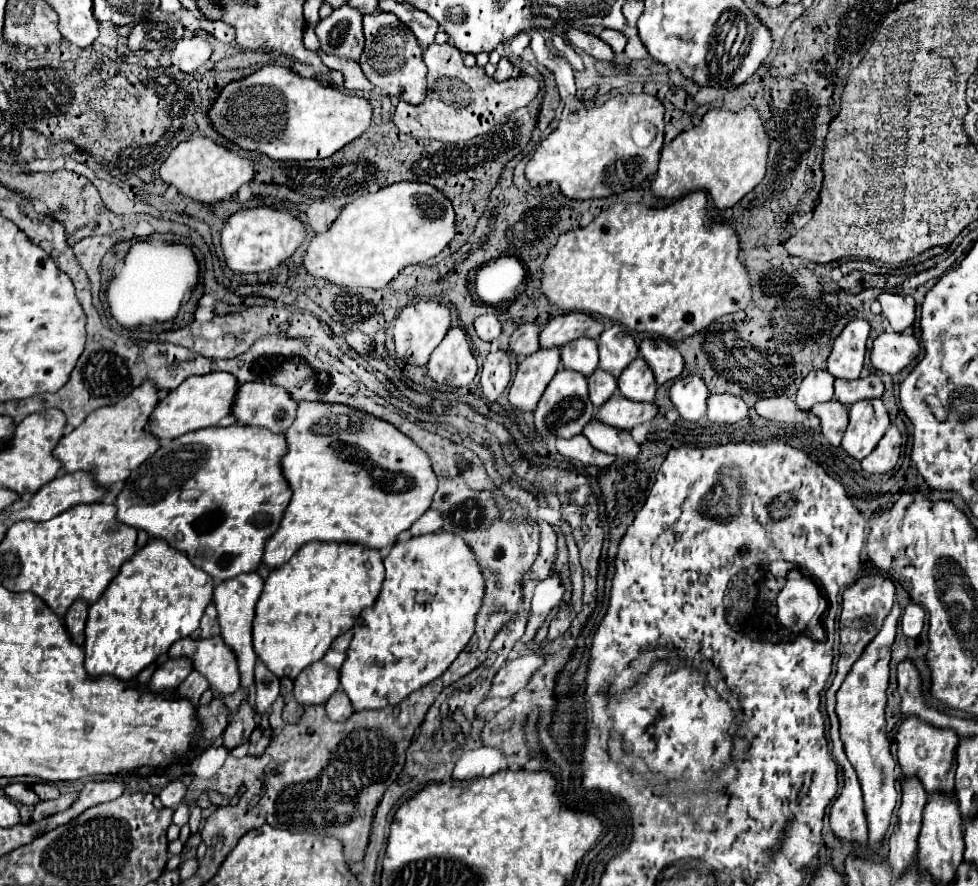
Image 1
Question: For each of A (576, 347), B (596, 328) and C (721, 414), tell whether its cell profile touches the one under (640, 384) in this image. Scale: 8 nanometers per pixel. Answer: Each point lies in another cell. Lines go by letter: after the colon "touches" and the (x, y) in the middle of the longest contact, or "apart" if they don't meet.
A: apart
B: apart
C: apart

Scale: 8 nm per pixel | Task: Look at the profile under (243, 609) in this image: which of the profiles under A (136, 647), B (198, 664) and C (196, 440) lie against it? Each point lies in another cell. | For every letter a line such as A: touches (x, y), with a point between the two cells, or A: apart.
A: touches (212, 594)
B: touches (235, 658)
C: touches (238, 574)

